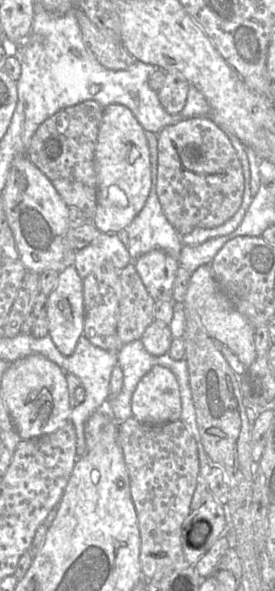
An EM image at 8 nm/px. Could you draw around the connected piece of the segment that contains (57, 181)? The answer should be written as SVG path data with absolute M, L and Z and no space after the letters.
M86 100L64 108L46 119L31 138L27 156L51 181L68 207L79 208L88 220L93 219L98 202L97 177L95 173L95 148L104 109L94 100Z

